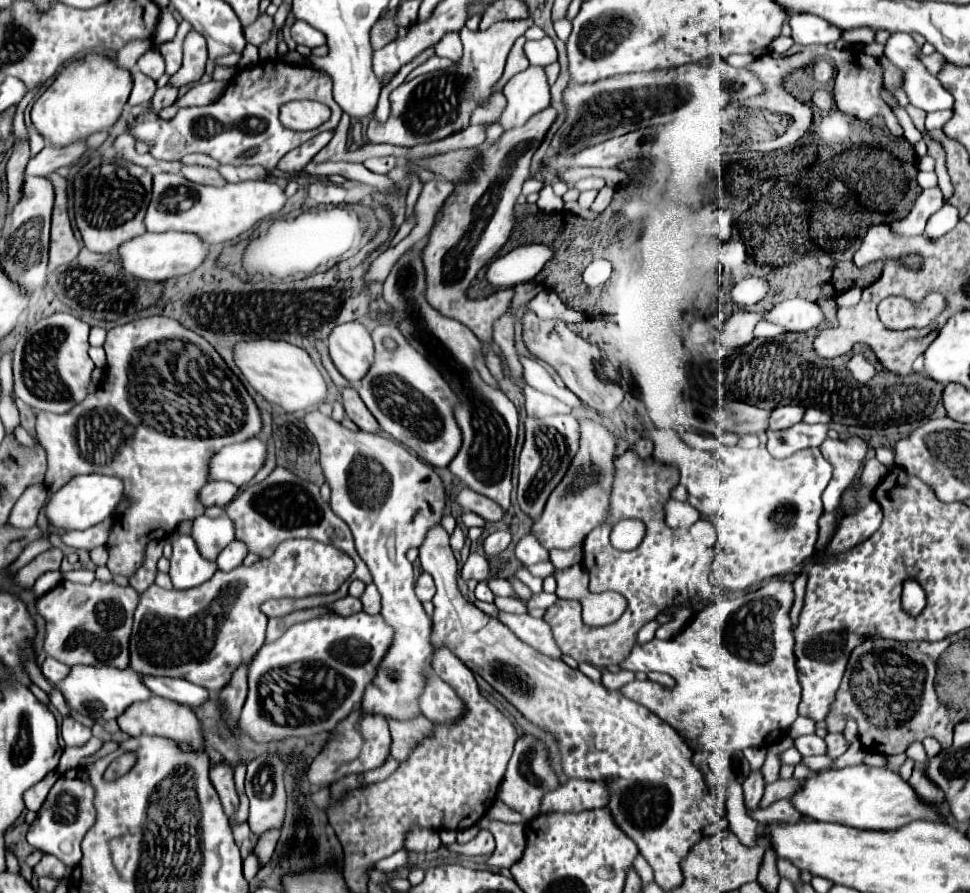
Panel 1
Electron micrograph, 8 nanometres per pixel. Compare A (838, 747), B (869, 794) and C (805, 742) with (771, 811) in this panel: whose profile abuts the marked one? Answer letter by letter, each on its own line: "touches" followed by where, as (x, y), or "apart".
A: apart
B: touches (795, 809)
C: apart

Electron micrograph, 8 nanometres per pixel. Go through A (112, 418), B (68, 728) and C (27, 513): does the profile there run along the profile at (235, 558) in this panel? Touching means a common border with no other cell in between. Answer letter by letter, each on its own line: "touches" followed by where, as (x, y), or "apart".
A: apart
B: apart
C: apart

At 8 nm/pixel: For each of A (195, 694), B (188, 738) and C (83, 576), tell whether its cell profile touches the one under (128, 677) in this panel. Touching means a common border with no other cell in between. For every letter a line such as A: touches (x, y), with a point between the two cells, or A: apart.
A: touches (145, 685)
B: touches (131, 704)
C: apart

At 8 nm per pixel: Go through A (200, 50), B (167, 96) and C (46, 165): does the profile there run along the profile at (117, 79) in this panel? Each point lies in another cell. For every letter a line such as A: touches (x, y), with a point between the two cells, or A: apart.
A: apart
B: apart
C: touches (64, 145)

